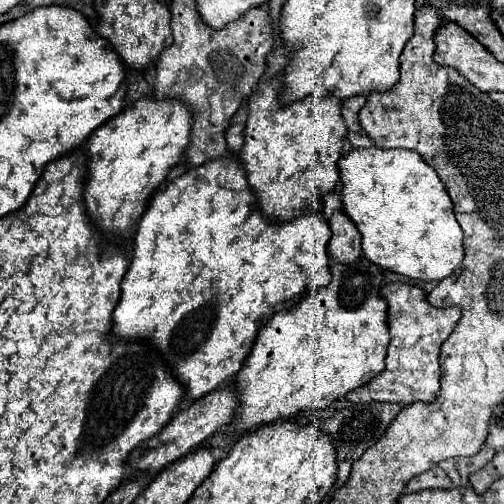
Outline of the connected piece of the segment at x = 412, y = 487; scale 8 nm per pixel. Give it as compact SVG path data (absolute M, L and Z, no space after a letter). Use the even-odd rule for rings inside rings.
M436 466L432 470L412 478L412 482L408 482L408 486L406 486L406 494L426 490L426 488L452 488L452 480L440 466Z

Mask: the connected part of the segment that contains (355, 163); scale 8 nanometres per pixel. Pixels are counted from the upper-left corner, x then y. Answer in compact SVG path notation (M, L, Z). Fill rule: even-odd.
M378 146L354 148L346 158L340 158L338 170L340 180L344 184L342 190L344 212L358 226L362 234L362 252L370 262L388 268L392 272L398 272L402 276L426 282L430 280L440 282L460 268L464 260L464 232L454 216L454 204L448 198L444 182L416 150L404 150L404 148L384 150Z

